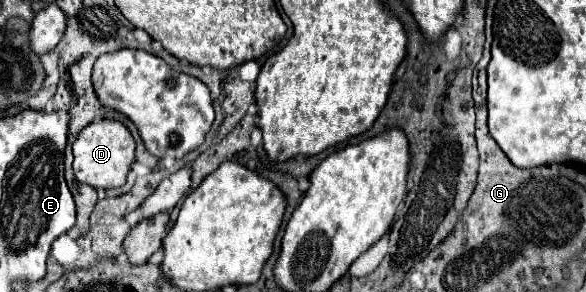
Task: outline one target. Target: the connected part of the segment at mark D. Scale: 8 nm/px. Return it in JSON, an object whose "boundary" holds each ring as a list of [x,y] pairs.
{"boundary":[[[98,120],[88,124],[72,144],[74,176],[78,182],[92,188],[118,188],[126,182],[130,164],[134,162],[134,138],[130,130],[118,120]]]}

